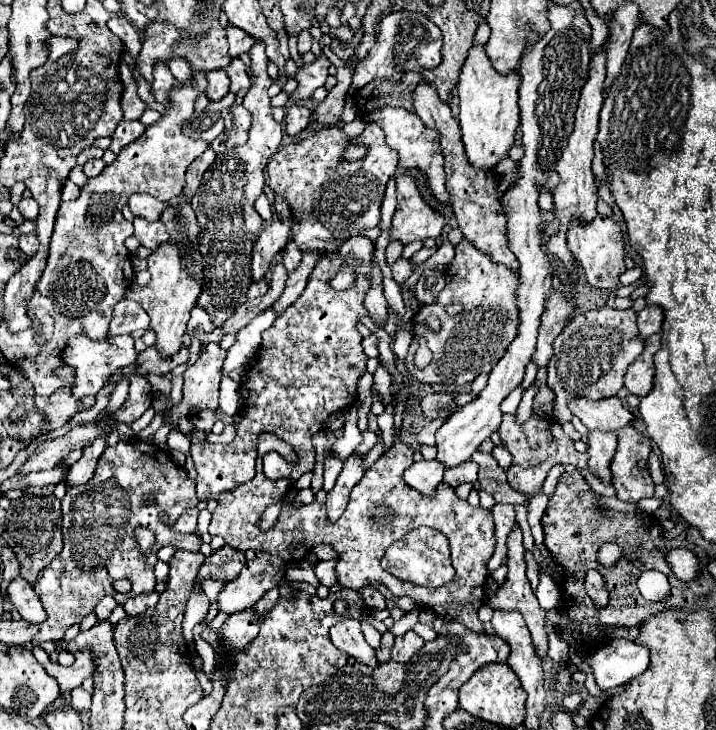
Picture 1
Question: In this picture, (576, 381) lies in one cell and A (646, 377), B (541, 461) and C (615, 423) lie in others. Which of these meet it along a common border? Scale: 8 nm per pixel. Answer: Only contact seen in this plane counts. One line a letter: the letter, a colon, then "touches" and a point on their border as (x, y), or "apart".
A: touches (633, 362)
B: touches (556, 420)
C: touches (586, 398)

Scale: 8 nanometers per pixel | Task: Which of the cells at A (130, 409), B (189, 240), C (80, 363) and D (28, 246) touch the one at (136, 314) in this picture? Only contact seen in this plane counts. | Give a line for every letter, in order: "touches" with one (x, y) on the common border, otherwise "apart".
A: apart
B: touches (140, 306)
C: touches (118, 335)
D: apart

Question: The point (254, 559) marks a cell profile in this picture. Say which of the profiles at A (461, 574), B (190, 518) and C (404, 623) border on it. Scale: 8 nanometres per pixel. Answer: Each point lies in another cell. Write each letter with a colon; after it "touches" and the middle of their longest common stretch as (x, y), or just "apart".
A: touches (268, 552)
B: apart
C: apart

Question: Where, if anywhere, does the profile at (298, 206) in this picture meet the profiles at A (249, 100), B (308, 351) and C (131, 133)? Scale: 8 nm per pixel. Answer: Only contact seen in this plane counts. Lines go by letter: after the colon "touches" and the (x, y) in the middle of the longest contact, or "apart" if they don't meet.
A: touches (269, 160)
B: touches (341, 246)
C: apart

